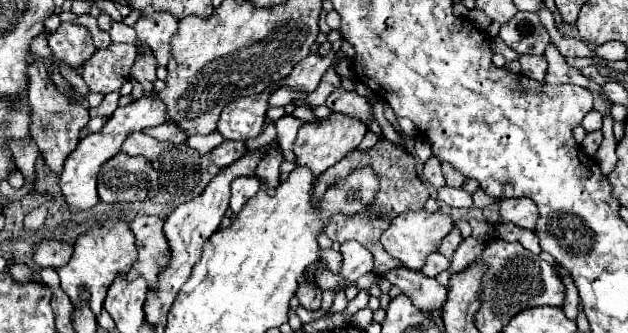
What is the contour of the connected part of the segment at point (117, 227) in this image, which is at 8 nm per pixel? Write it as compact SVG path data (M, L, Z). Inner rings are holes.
M108 220L100 226L96 224L94 228L90 228L82 236L78 236L78 240L74 242L74 254L72 254L70 262L66 266L58 268L60 286L70 296L74 306L80 306L80 298L78 298L80 288L88 288L88 292L90 292L88 306L98 316L100 310L104 308L104 298L106 298L110 284L116 278L126 276L134 260L136 260L136 244L134 244L134 234L132 234L128 222Z

